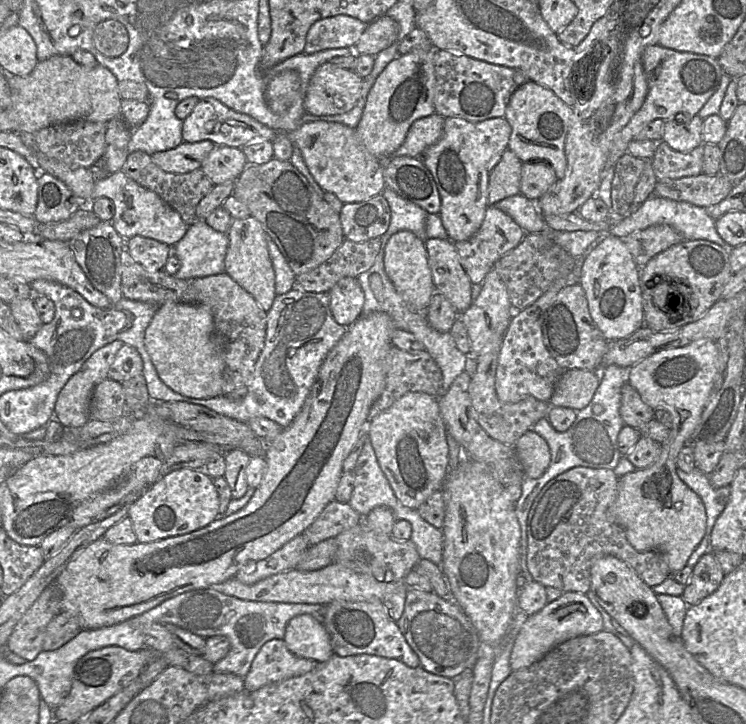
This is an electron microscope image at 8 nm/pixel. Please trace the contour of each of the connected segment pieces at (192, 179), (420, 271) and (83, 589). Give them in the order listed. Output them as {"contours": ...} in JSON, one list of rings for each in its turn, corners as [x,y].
{"contours":[[[[143,151],[130,153],[121,171],[141,186],[158,194],[171,208],[180,214],[182,220],[188,226],[197,221],[196,207],[214,186],[200,168],[184,174],[165,172],[153,162],[151,155]]],[[[406,230],[393,234],[384,248],[384,268],[405,303],[415,312],[426,312],[434,293],[434,283],[424,241]]],[[[372,312],[370,314],[361,315],[352,325],[347,328],[344,336],[330,350],[320,366],[316,380],[312,385],[300,412],[289,426],[283,428],[277,437],[275,437],[271,442],[266,442],[266,452],[264,456],[266,461],[265,473],[259,486],[255,489],[252,498],[242,509],[228,516],[219,516],[207,526],[193,532],[164,538],[154,542],[113,544],[103,537],[92,542],[71,560],[55,579],[55,584],[61,589],[63,594],[62,612],[71,612],[72,614],[75,614],[78,617],[80,626],[83,629],[99,629],[114,626],[135,616],[139,616],[160,605],[162,602],[184,592],[216,587],[222,582],[234,577],[240,570],[244,569],[248,565],[254,564],[269,557],[284,544],[296,536],[304,533],[304,531],[312,524],[323,509],[330,502],[335,500],[336,489],[343,474],[343,462],[351,451],[356,448],[360,436],[366,431],[369,410],[385,388],[386,374],[384,370],[384,360],[388,354],[388,351],[392,347],[391,336],[395,329],[397,328],[394,325],[393,320],[385,312]]]]}

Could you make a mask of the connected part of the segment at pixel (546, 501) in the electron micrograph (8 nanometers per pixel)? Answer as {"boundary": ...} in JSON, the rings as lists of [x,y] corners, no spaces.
{"boundary":[[[574,467],[543,487],[527,521],[527,565],[535,581],[563,592],[586,594],[591,589],[592,565],[605,555],[626,562],[650,588],[672,575],[661,553],[637,551],[628,542],[624,530],[609,519],[608,509],[618,495],[618,480],[611,469]]]}

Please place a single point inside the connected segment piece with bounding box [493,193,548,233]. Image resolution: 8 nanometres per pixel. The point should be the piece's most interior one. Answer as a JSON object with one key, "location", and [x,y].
{"location":[522,210]}

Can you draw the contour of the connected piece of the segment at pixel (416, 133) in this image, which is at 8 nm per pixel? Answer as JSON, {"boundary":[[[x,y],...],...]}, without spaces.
{"boundary":[[[437,113],[417,119],[410,126],[404,142],[391,155],[420,157],[425,150],[436,143],[443,133],[445,118]]]}

